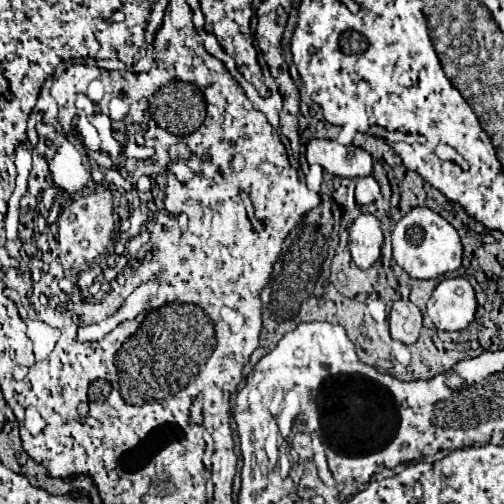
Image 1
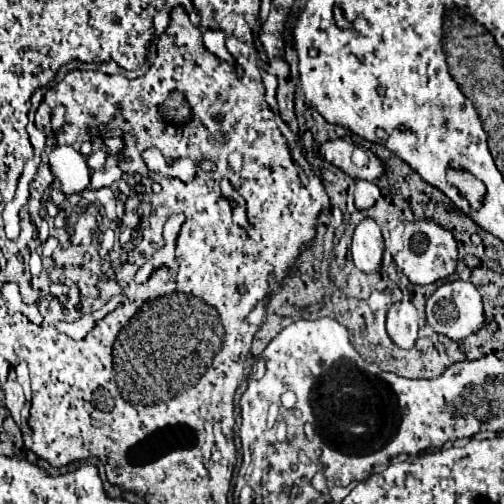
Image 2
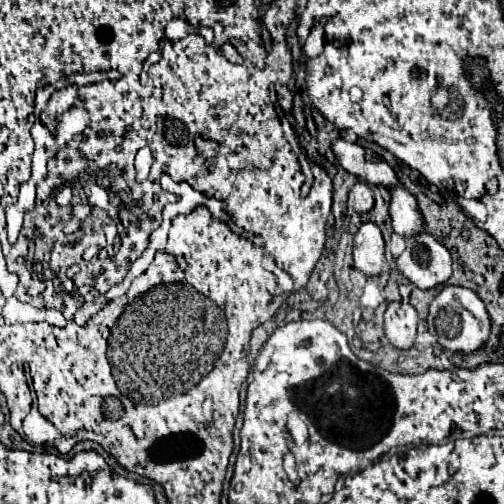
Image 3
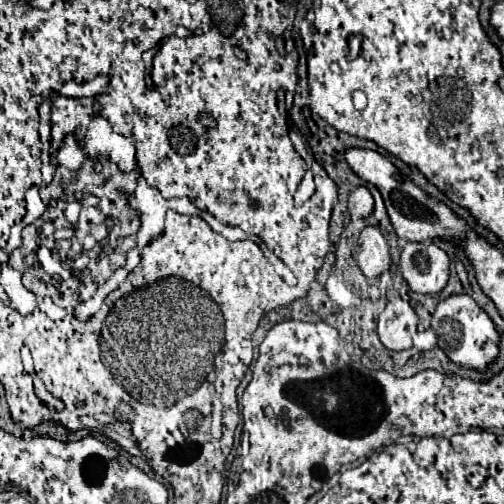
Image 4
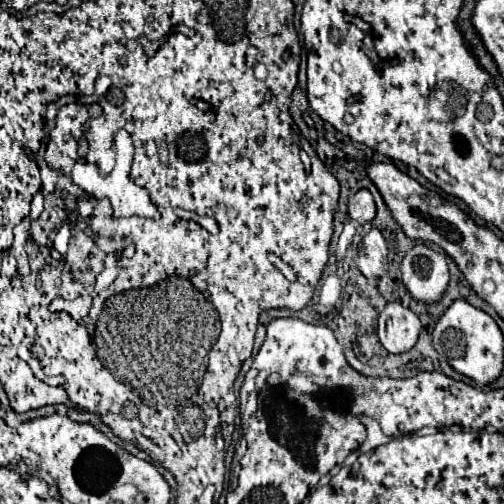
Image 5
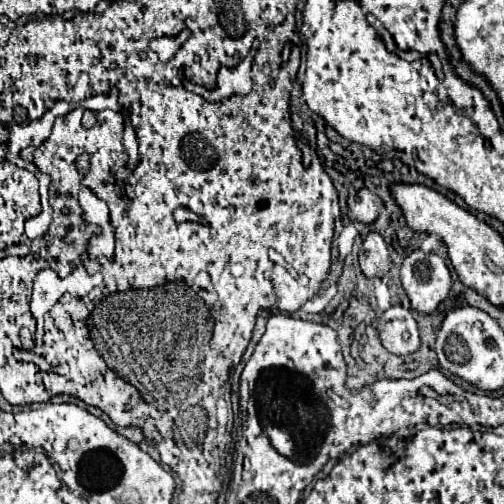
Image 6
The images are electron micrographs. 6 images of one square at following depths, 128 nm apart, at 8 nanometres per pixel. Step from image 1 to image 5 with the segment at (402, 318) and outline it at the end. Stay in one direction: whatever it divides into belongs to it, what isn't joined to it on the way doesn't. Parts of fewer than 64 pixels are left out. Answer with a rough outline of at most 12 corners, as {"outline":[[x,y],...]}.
{"outline":[[400,302],[378,318],[378,338],[392,354],[408,352],[420,318]]}

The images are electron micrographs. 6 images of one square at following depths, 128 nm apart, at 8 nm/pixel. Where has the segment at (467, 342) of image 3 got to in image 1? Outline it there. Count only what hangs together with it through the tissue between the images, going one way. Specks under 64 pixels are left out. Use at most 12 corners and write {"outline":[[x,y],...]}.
{"outline":[[466,278],[442,280],[428,316],[438,330],[464,330],[476,312]]}

